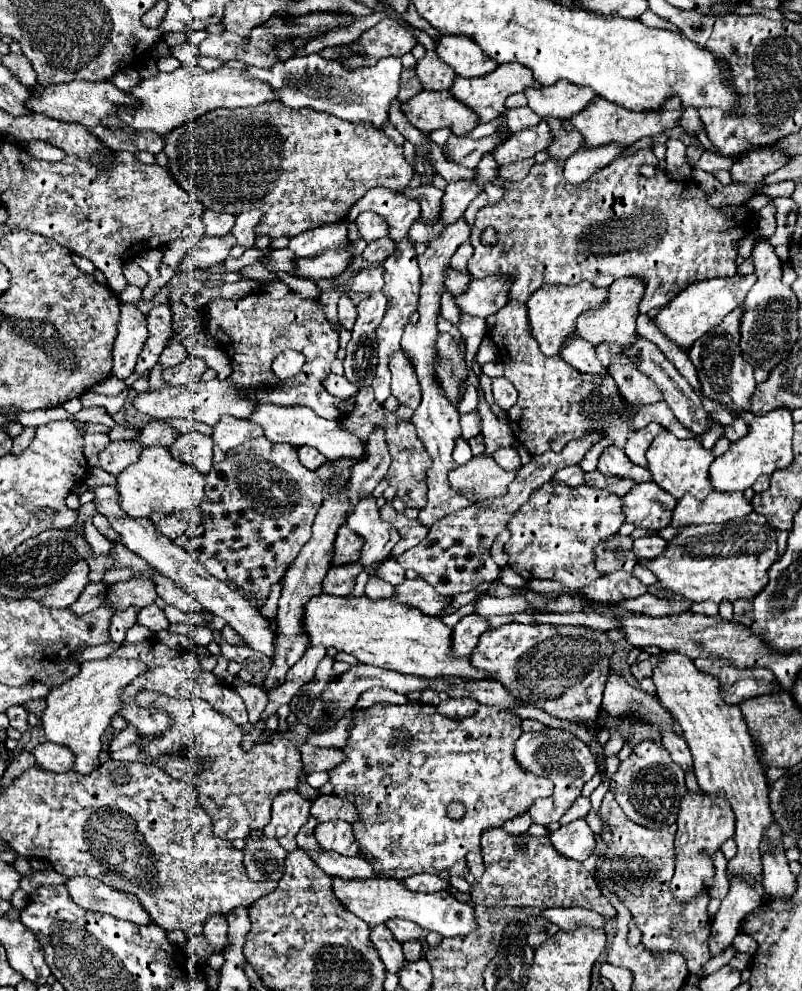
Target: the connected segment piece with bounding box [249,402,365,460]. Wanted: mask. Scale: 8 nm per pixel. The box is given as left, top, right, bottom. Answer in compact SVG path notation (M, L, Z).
M259 402L259 406L255 406L255 414L251 414L249 422L255 422L257 426L261 426L265 436L271 442L287 442L291 446L311 446L311 448L317 448L321 454L325 454L327 460L337 460L343 456L361 460L365 454L365 446L359 438L355 438L351 432L343 430L337 422L317 416L311 408L303 408L303 406L285 408L285 406Z

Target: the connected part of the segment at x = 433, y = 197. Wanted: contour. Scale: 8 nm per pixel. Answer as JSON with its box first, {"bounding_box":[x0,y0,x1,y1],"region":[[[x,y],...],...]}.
{"bounding_box":[403,186,443,222],"region":[[[417,186],[417,188],[405,188],[403,194],[407,194],[407,198],[415,198],[421,204],[421,216],[425,222],[435,222],[441,210],[441,196],[443,192],[439,188],[431,186]]]}

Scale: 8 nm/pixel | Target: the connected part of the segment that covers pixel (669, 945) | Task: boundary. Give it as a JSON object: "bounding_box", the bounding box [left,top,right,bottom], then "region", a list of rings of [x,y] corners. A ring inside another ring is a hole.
{"bounding_box":[597,792,711,972],"region":[[[611,792],[605,794],[603,804],[599,808],[599,816],[607,822],[611,832],[611,844],[603,856],[603,862],[597,870],[597,880],[601,886],[611,890],[631,912],[633,922],[643,932],[641,944],[651,952],[677,952],[687,960],[689,972],[699,972],[701,966],[711,958],[707,940],[711,922],[707,918],[709,894],[693,900],[687,906],[679,906],[671,894],[671,878],[675,870],[675,852],[673,852],[673,836],[677,824],[665,826],[661,830],[649,830],[635,822],[631,822]],[[603,878],[603,882],[601,882]],[[677,924],[677,926],[675,926]]]}

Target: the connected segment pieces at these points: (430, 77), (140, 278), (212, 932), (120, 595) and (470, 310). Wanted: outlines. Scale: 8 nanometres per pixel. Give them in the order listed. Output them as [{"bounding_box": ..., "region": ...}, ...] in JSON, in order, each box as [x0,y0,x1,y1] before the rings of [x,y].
[{"bounding_box":[417,54,455,90],"region":[[[431,54],[419,60],[417,76],[429,90],[449,90],[455,80],[455,72],[447,64],[439,64]]]},{"bounding_box":[123,262,149,288],"region":[[[127,262],[127,264],[123,266],[123,274],[125,274],[125,278],[127,278],[129,284],[135,284],[135,286],[139,286],[139,288],[145,288],[145,284],[149,282],[147,272],[145,272],[137,262]]]},{"bounding_box":[203,916,227,952],"region":[[[213,916],[205,922],[203,928],[203,936],[207,938],[207,942],[213,946],[215,952],[221,952],[225,942],[227,942],[227,922],[223,916]]]},{"bounding_box":[103,580,155,614],"region":[[[127,580],[127,582],[117,582],[107,588],[103,594],[105,606],[115,606],[115,614],[127,610],[129,606],[149,606],[155,600],[155,584],[149,580]]]},{"bounding_box":[465,278,509,318],"region":[[[473,278],[469,290],[465,292],[465,314],[477,318],[487,318],[495,314],[501,306],[509,302],[507,288],[509,282],[503,278]]]}]

